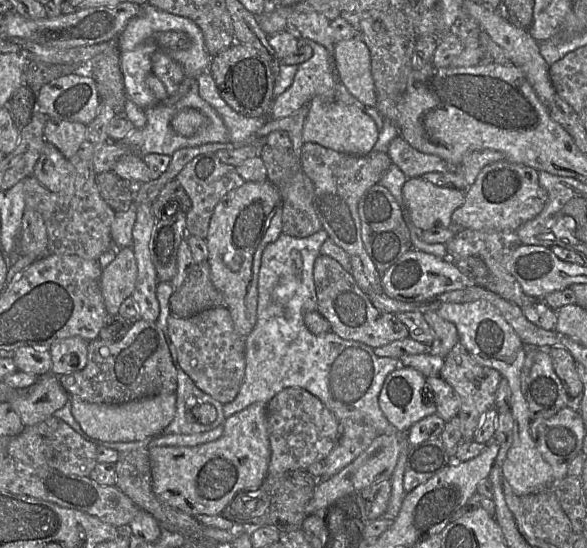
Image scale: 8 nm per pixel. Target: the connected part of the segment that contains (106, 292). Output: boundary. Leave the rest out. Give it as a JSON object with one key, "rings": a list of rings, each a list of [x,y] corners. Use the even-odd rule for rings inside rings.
{"rings":[[[132,247],[117,249],[115,259],[103,269],[100,280],[101,293],[109,315],[118,314],[122,302],[132,296],[137,273]]]}

